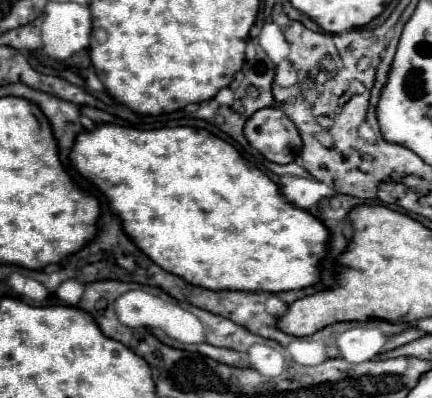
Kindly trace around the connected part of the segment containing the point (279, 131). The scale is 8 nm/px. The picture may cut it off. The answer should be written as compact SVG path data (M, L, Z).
M279 108L257 110L245 122L243 134L269 162L289 164L301 152L301 138L295 124Z

